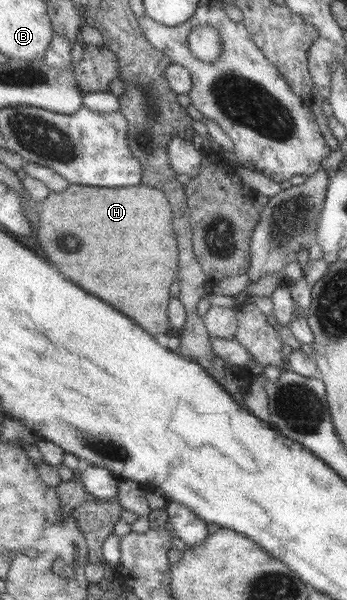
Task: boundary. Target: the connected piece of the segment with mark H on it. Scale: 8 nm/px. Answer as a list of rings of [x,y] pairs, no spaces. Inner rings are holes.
[[[72,184],[61,193],[50,191],[42,203],[40,226],[37,228],[41,253],[45,250],[45,256],[49,256],[49,260],[73,282],[79,282],[83,290],[91,290],[91,294],[99,294],[99,298],[111,302],[111,306],[123,310],[123,314],[131,314],[139,326],[151,330],[151,335],[167,336],[174,332],[170,317],[171,286],[180,274],[173,214],[165,192],[149,185],[112,189]]]

